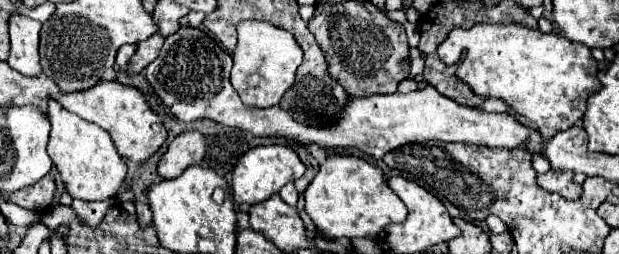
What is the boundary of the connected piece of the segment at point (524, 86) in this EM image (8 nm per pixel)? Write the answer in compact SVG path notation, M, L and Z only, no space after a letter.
M517 23L473 25L457 69L459 79L477 95L501 97L517 113L531 119L545 137L573 127L583 117L587 97L601 87L597 73L599 65L583 43L569 41L559 33L533 31Z

